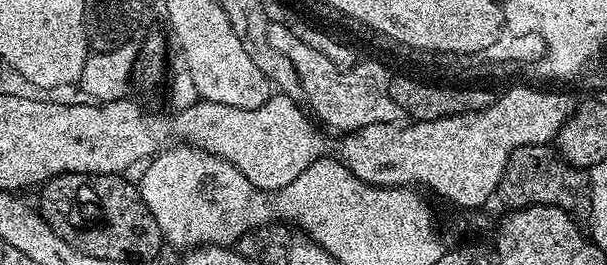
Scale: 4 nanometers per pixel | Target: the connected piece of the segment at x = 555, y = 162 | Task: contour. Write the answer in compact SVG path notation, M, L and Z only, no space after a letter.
M547 145L518 147L503 165L498 194L515 195L514 202L519 205L556 207L576 221L587 221L591 217L590 174L582 167L566 163L558 150Z

